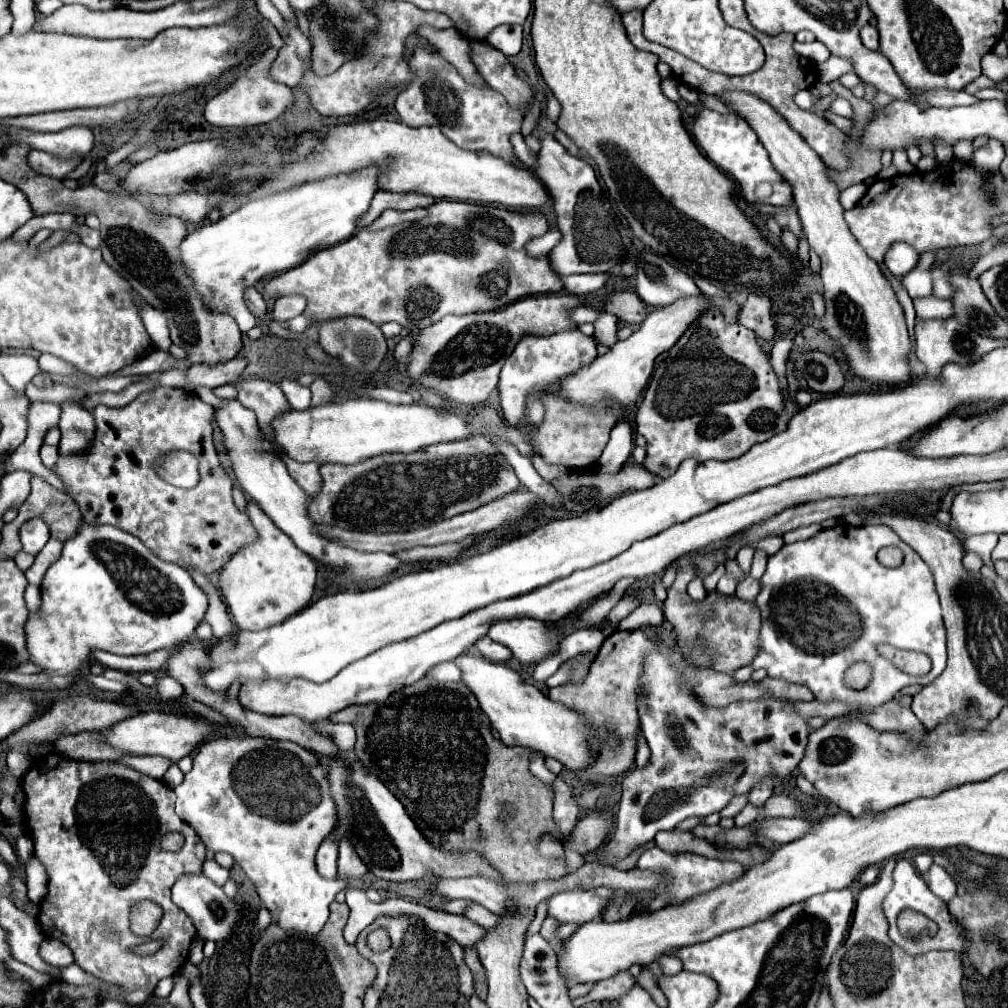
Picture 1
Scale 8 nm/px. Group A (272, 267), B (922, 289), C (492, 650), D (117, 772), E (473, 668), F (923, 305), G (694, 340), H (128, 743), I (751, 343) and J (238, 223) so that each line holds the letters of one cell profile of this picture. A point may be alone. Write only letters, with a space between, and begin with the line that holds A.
A J
B
C
D
E
F
G I
H

